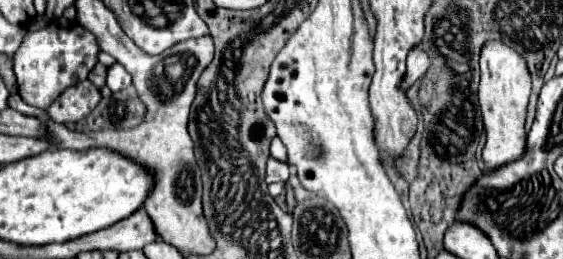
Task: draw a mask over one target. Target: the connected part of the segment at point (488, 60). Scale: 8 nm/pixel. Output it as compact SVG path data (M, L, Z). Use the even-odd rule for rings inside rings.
M488 40L482 46L480 74L482 78L478 88L478 100L480 100L484 128L486 128L486 146L482 158L486 168L492 170L524 154L524 146L526 146L524 122L526 122L528 98L532 92L532 74L522 54L518 54L514 48L498 40Z

